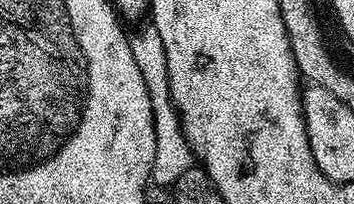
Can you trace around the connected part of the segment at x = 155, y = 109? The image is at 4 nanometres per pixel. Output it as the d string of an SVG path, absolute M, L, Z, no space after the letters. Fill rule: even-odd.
M151 24L146 30L141 30L131 38L135 64L139 64L139 72L143 72L143 84L147 88L147 96L153 113L153 127L155 128L155 164L151 175L154 183L165 188L172 187L173 183L187 172L191 165L191 151L189 142L185 139L185 129L181 126L181 117L177 114L177 107L173 104L173 97L169 91L169 73L165 63L165 49L163 40L159 40L159 32Z

